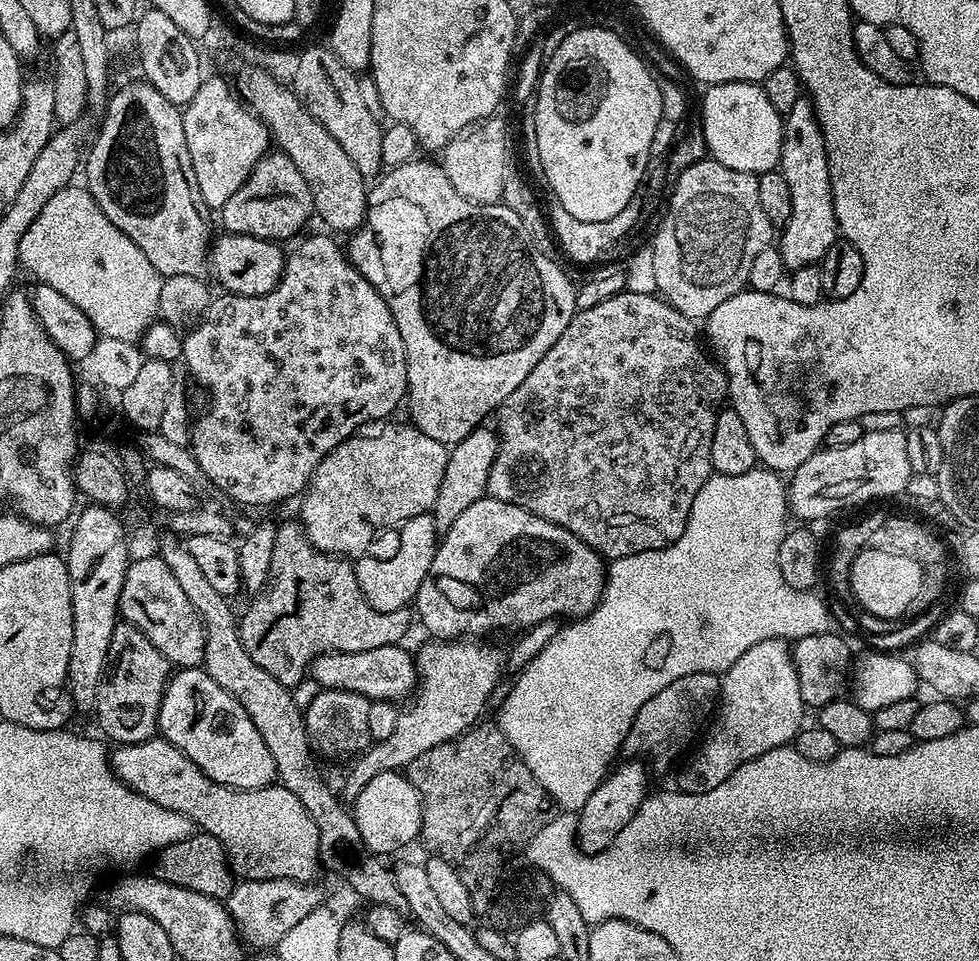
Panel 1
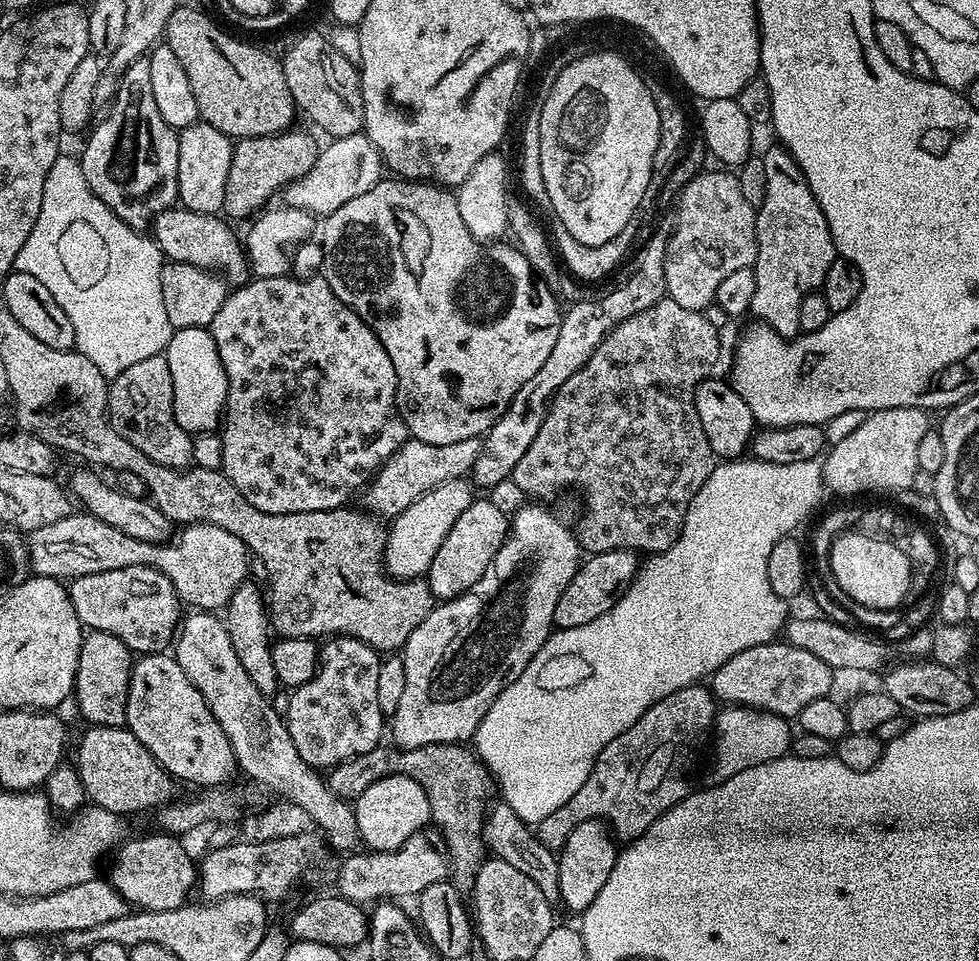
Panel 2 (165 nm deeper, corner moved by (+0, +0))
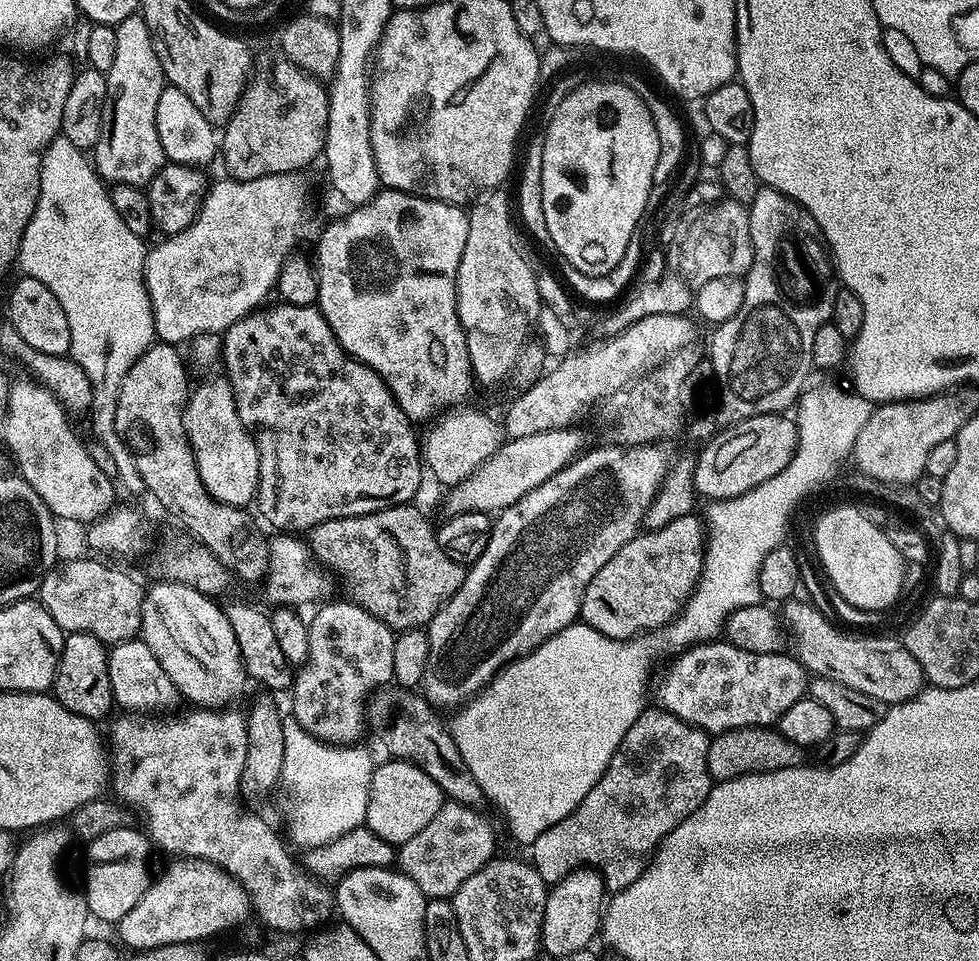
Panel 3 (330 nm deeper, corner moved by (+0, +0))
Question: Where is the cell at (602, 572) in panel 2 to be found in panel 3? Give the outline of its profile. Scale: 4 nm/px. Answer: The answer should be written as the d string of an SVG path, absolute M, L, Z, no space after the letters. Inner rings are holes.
M696 514L674 518L661 528L644 530L637 534L594 578L590 578L590 586L586 586L586 594L582 594L579 619L586 626L598 630L598 634L606 634L610 638L630 640L633 636L647 633L649 630L661 629L679 615L684 604L692 596L697 581L700 580L700 568L704 565L704 545L706 528Z

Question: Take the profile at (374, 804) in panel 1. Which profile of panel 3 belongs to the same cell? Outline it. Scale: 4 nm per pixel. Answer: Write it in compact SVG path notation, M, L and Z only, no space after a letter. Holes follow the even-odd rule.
M388 758L385 761L385 764L377 763L372 769L366 826L371 832L378 834L378 838L399 846L414 838L418 830L426 830L430 818L434 818L434 814L438 814L440 807L446 803L446 797L438 782L430 778L430 774L426 774L409 760Z

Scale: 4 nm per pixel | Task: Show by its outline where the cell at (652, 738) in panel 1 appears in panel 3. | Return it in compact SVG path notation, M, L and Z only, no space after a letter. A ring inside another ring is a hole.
M659 706L645 707L643 714L626 730L626 738L614 750L602 778L594 782L594 790L582 798L582 802L562 822L554 822L550 830L542 830L538 838L530 846L530 863L532 868L541 875L548 886L557 884L566 874L575 868L587 866L595 868L604 878L605 889L609 893L620 892L630 882L634 882L648 867L649 854L656 851L656 845L678 826L710 794L714 783L707 770L707 748L709 733L695 728L682 718L670 714Z

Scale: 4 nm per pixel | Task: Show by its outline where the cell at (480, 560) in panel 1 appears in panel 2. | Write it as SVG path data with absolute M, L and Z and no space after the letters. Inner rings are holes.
M480 498L473 499L472 505L462 510L458 522L450 526L450 534L446 534L442 546L438 546L438 554L434 554L434 562L428 567L426 579L437 601L452 600L483 578L509 531L509 517L504 517L498 505Z

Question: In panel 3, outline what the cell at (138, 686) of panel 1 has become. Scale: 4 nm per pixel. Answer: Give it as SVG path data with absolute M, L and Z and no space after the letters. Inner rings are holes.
M69 632L65 635L51 691L54 693L56 701L62 706L66 706L66 710L87 720L100 722L100 719L111 708L114 708L108 653L109 649L106 645L98 638L91 636L89 632Z

